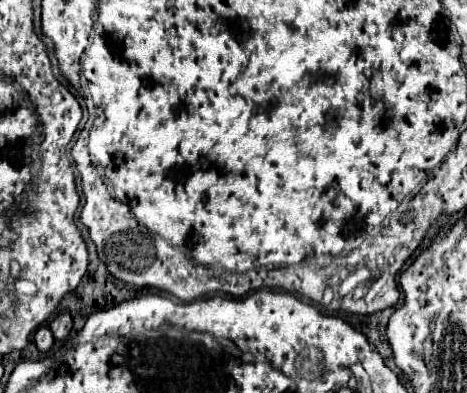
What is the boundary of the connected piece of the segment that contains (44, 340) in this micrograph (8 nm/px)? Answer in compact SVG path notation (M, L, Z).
M41 326L37 332L35 332L35 346L39 352L47 352L51 346L53 346L53 334L49 332L47 326Z

